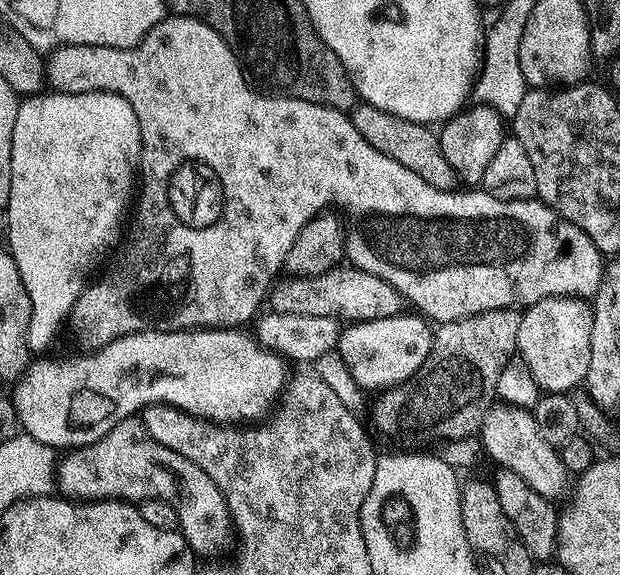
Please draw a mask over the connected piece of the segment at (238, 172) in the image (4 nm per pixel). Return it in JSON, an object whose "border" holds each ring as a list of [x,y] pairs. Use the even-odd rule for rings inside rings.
{"border":[[[166,16],[161,19],[159,24],[155,24],[147,32],[147,36],[143,36],[143,40],[138,46],[132,46],[131,48],[111,48],[110,46],[58,46],[48,55],[45,64],[45,77],[47,79],[48,85],[52,87],[54,91],[60,92],[62,94],[82,94],[83,92],[111,92],[112,94],[118,94],[123,96],[123,100],[127,100],[127,104],[131,104],[131,108],[135,108],[135,116],[139,116],[139,128],[141,129],[141,161],[139,163],[139,186],[145,189],[145,198],[138,197],[135,202],[135,209],[131,214],[131,222],[133,218],[133,234],[137,239],[129,246],[129,262],[130,266],[113,266],[105,275],[102,276],[98,282],[90,281],[86,285],[85,289],[82,290],[81,294],[75,300],[72,310],[67,317],[67,330],[74,334],[79,341],[85,345],[85,348],[100,348],[108,344],[111,340],[116,338],[122,338],[128,334],[134,334],[140,330],[204,330],[206,328],[241,328],[244,327],[244,322],[252,323],[254,319],[258,317],[261,302],[263,303],[268,299],[271,291],[273,290],[275,283],[278,281],[277,273],[280,275],[282,273],[283,267],[285,265],[285,257],[289,255],[289,249],[291,244],[295,244],[295,240],[303,232],[303,228],[306,226],[311,219],[317,217],[319,214],[326,213],[330,208],[334,211],[340,212],[347,219],[347,229],[345,233],[345,258],[347,259],[348,265],[352,266],[354,270],[362,270],[363,272],[371,272],[375,276],[379,276],[383,280],[387,280],[399,293],[401,293],[402,298],[405,299],[406,303],[418,315],[424,316],[430,323],[440,324],[443,322],[454,322],[455,320],[463,320],[467,316],[475,316],[479,312],[491,312],[492,310],[507,310],[510,308],[528,308],[534,306],[539,300],[544,298],[555,298],[558,296],[578,296],[589,298],[597,293],[599,284],[601,283],[601,271],[603,269],[603,254],[602,251],[595,248],[595,244],[585,235],[585,233],[579,228],[575,228],[575,224],[571,224],[566,218],[561,218],[557,213],[551,209],[551,207],[546,206],[544,202],[540,200],[530,200],[524,202],[523,200],[499,200],[495,196],[486,194],[484,190],[480,188],[465,188],[462,194],[457,194],[453,190],[436,190],[431,184],[427,184],[427,180],[423,180],[423,176],[415,176],[415,172],[411,172],[407,168],[403,168],[403,164],[395,164],[395,160],[391,160],[387,156],[383,156],[383,152],[375,152],[375,148],[371,148],[371,144],[367,144],[367,140],[363,140],[363,136],[359,136],[359,132],[355,128],[352,117],[344,110],[332,110],[326,106],[320,106],[319,104],[311,104],[307,100],[295,100],[294,98],[278,98],[268,92],[258,92],[250,83],[247,81],[246,71],[243,69],[241,61],[235,56],[235,52],[231,52],[231,48],[223,40],[223,36],[219,36],[219,32],[215,32],[207,24],[203,24],[197,18],[186,18],[184,16]],[[186,160],[192,160],[195,162],[202,162],[205,166],[210,166],[215,172],[215,176],[219,176],[221,181],[221,191],[225,193],[225,201],[221,208],[221,216],[217,221],[213,222],[210,226],[204,226],[203,228],[191,228],[190,226],[185,226],[183,223],[177,219],[175,212],[171,208],[169,203],[169,177],[173,175],[173,169],[176,166],[181,165],[182,162]]]}

